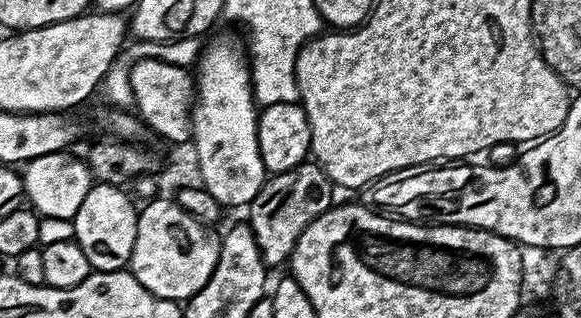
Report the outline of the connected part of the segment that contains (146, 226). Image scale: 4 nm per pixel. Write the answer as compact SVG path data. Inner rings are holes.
M173 198L150 199L137 213L137 237L135 238L135 250L131 250L127 268L151 294L155 294L164 300L187 302L211 278L211 274L217 265L219 250L221 249L218 237L212 236L210 229L200 224L187 210L177 205Z

